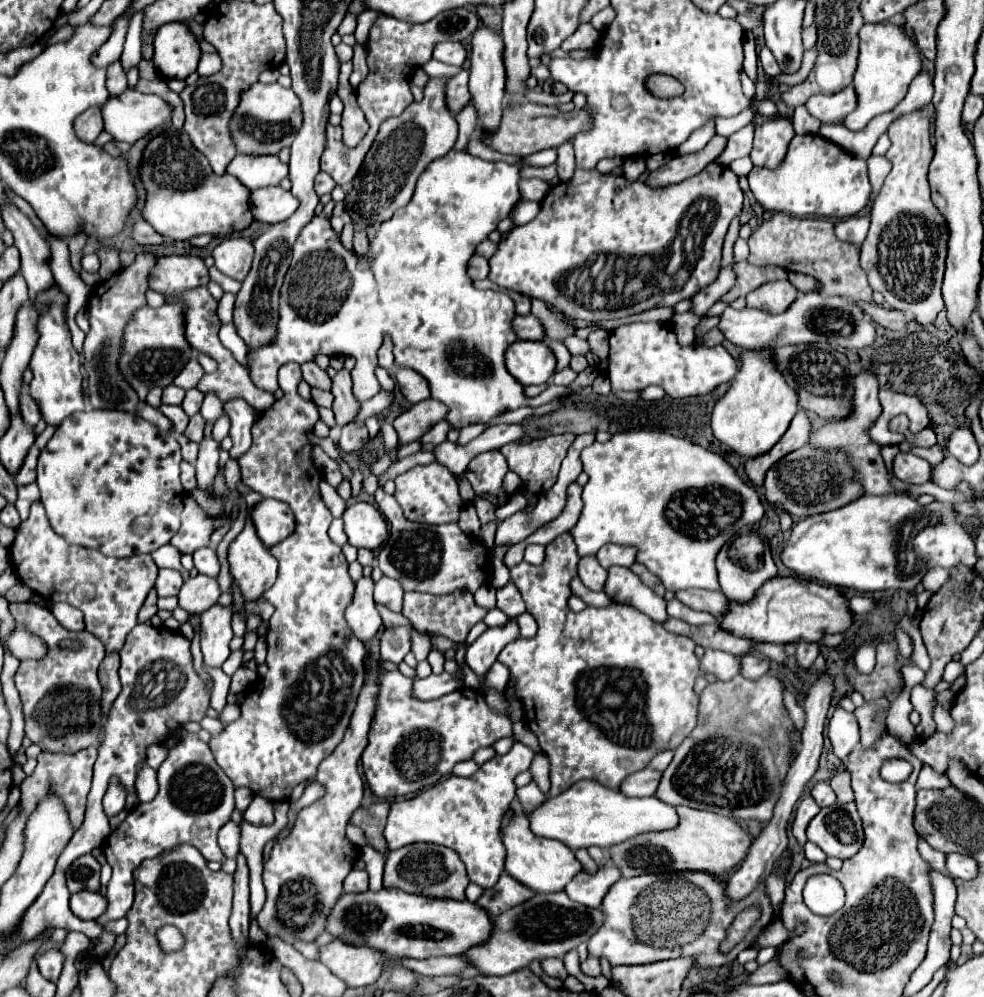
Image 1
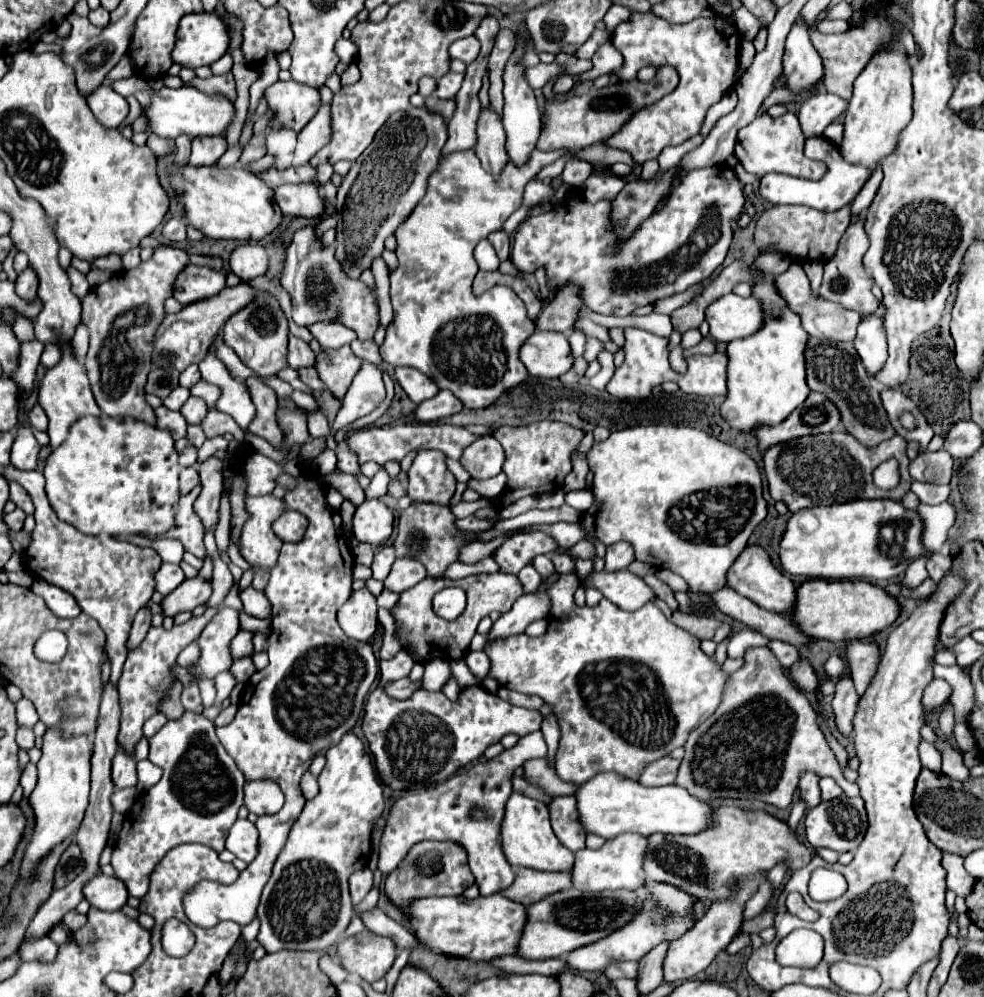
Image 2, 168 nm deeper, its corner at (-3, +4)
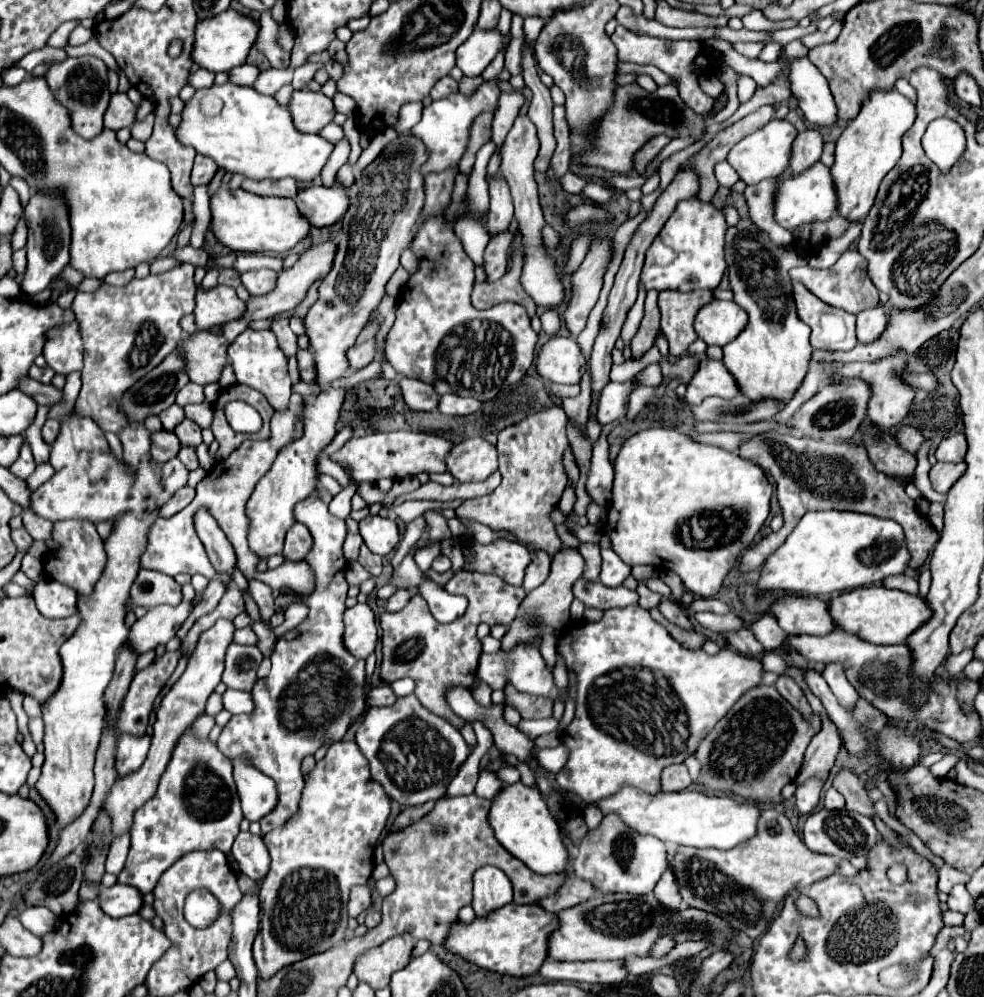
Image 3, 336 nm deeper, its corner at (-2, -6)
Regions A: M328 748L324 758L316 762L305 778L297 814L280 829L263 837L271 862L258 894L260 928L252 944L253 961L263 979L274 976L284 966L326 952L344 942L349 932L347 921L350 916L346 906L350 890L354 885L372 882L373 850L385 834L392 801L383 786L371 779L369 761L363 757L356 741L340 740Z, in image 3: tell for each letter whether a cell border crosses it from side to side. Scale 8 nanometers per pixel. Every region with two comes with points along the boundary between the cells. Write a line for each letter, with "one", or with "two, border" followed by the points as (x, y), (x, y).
A: one

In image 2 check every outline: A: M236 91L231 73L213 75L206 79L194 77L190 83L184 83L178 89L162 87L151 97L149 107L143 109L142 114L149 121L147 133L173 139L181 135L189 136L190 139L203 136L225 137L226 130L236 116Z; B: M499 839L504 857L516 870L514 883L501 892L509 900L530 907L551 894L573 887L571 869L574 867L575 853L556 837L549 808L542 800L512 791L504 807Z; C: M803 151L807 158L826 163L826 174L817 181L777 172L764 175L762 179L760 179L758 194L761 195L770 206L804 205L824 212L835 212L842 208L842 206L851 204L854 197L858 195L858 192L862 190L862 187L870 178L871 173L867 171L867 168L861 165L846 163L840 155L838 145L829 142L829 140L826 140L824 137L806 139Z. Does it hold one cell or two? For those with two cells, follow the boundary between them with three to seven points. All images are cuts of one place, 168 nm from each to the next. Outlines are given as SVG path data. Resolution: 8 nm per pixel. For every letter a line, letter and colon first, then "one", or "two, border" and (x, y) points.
A: two, border (188, 83), (195, 84), (207, 92), (223, 92), (233, 101)
B: two, border (515, 869), (518, 866), (525, 866), (544, 871), (570, 871)
C: one

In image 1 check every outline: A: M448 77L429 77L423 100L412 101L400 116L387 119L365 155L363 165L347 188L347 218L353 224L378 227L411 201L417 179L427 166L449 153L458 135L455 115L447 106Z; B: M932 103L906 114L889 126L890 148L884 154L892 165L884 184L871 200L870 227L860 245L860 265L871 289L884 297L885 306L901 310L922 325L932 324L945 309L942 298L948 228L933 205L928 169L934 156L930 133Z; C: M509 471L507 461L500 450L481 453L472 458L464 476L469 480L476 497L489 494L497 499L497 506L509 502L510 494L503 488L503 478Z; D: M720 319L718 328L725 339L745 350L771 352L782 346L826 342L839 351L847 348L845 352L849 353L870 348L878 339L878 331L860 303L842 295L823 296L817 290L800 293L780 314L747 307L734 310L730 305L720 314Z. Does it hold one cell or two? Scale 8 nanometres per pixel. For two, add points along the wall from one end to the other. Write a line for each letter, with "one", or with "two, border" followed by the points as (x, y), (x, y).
A: one
B: one
C: one
D: one

